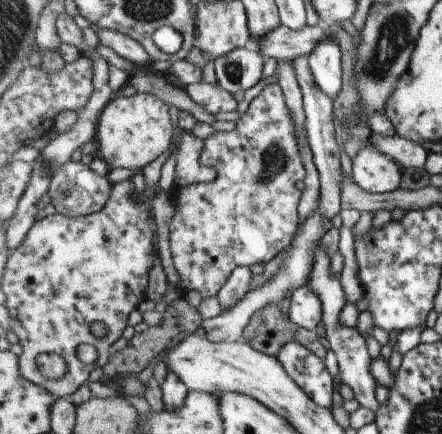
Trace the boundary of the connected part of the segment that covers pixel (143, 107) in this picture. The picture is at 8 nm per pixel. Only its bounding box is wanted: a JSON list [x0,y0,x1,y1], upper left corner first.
[97,93,173,170]

